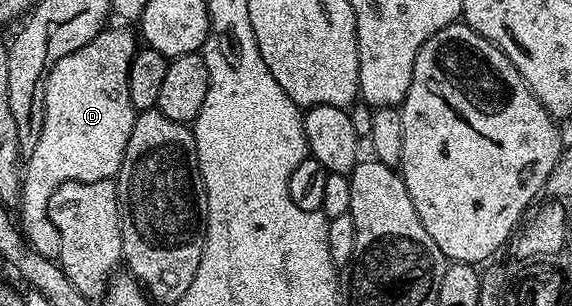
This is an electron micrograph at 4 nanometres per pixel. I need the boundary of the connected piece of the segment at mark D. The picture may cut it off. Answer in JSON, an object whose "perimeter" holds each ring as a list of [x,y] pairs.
{"perimeter":[[[105,27],[103,32],[86,42],[86,46],[74,50],[74,54],[66,54],[66,58],[62,58],[49,70],[44,81],[44,125],[34,150],[27,153],[26,163],[22,168],[18,205],[18,226],[24,239],[39,256],[56,258],[60,255],[62,242],[58,238],[58,226],[54,226],[54,222],[50,222],[48,217],[48,203],[54,190],[71,180],[98,182],[113,179],[122,166],[126,142],[130,142],[130,130],[138,113],[130,102],[128,71],[138,40],[126,29],[112,27]]]}

